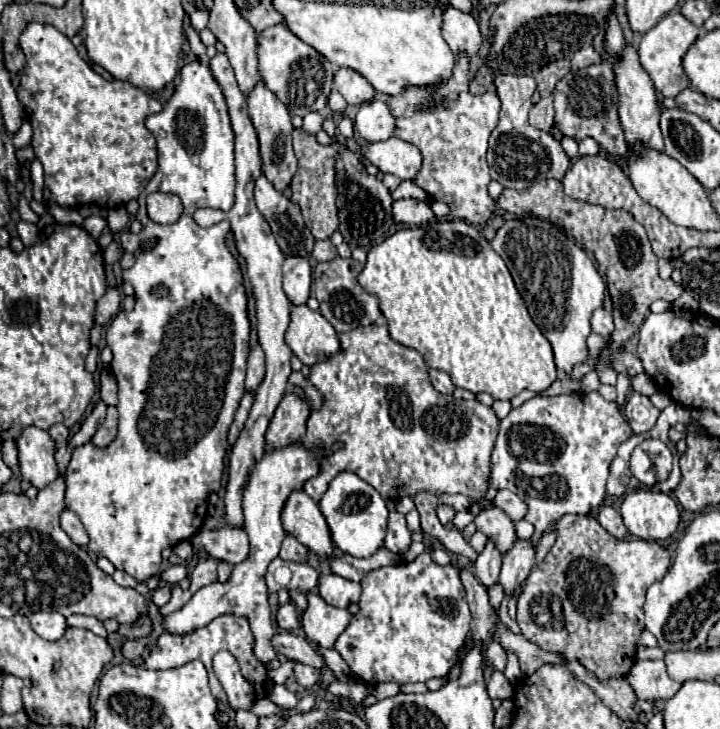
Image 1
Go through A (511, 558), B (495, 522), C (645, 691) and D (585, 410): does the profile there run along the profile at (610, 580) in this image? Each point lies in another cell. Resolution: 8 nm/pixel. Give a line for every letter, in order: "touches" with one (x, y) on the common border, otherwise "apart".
A: touches (528, 576)
B: apart
C: touches (630, 668)
D: touches (573, 514)

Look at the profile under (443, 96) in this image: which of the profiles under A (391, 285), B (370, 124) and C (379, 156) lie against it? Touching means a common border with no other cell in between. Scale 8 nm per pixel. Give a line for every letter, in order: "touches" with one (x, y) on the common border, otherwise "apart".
A: touches (467, 222)
B: touches (392, 117)
C: touches (416, 147)

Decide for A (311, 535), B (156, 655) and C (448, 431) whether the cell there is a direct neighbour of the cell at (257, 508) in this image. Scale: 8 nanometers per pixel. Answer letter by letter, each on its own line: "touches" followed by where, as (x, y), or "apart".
A: touches (283, 507)
B: touches (235, 616)
C: touches (318, 461)

